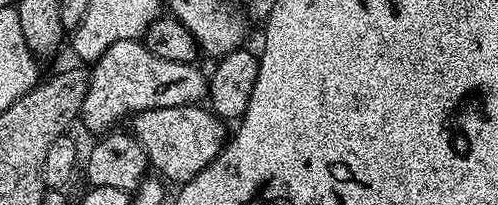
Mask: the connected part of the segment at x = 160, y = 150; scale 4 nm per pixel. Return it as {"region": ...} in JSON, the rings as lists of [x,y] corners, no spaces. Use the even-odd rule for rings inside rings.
{"region":[[[199,103],[183,104],[182,106],[166,106],[165,108],[151,108],[145,112],[137,112],[131,117],[130,131],[135,136],[142,150],[146,150],[149,165],[156,168],[165,181],[173,180],[176,186],[193,180],[218,154],[224,149],[225,121],[207,107]]]}

